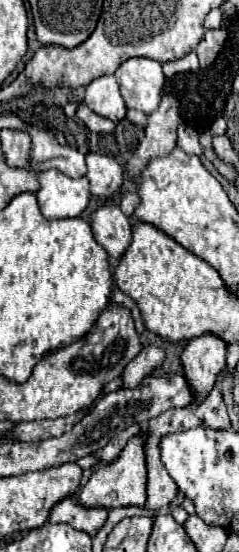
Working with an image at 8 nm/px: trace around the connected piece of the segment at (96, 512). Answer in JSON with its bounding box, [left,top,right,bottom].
[48,494,106,536]

